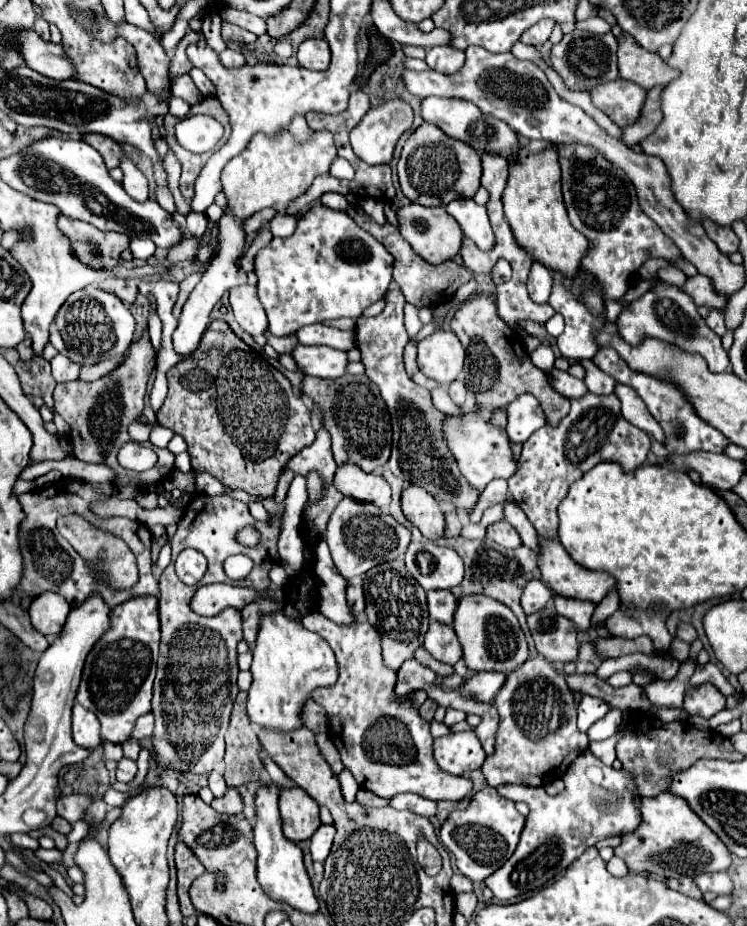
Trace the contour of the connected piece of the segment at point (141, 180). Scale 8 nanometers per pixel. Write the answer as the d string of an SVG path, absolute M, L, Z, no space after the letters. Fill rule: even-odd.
M123 157L119 167L121 167L123 173L125 173L121 185L123 185L123 189L129 193L129 197L133 197L135 201L147 201L149 187L147 187L145 175L133 165L133 161L131 161L129 157Z

